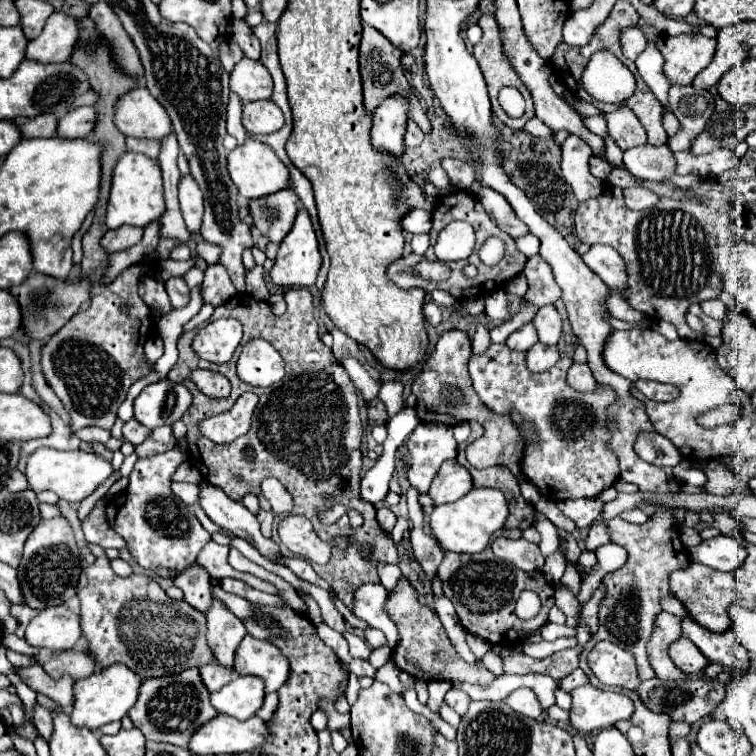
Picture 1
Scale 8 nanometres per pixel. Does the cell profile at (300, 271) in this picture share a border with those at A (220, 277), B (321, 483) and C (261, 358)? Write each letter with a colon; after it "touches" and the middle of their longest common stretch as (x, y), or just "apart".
A: apart
B: touches (299, 286)
C: apart

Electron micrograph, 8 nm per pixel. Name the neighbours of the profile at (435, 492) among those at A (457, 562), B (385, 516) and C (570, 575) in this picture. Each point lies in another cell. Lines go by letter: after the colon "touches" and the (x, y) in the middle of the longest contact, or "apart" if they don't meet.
A: apart
B: apart
C: apart

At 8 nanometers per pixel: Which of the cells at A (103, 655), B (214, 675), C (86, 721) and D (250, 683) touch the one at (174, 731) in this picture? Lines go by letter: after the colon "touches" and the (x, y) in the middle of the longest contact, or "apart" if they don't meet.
A: touches (170, 674)
B: touches (202, 681)
C: touches (136, 698)
D: touches (212, 705)

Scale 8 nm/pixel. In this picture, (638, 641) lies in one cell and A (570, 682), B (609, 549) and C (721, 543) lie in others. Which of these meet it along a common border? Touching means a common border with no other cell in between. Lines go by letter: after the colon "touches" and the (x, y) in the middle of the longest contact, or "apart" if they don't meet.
A: touches (585, 673)
B: touches (622, 564)
C: touches (688, 554)

